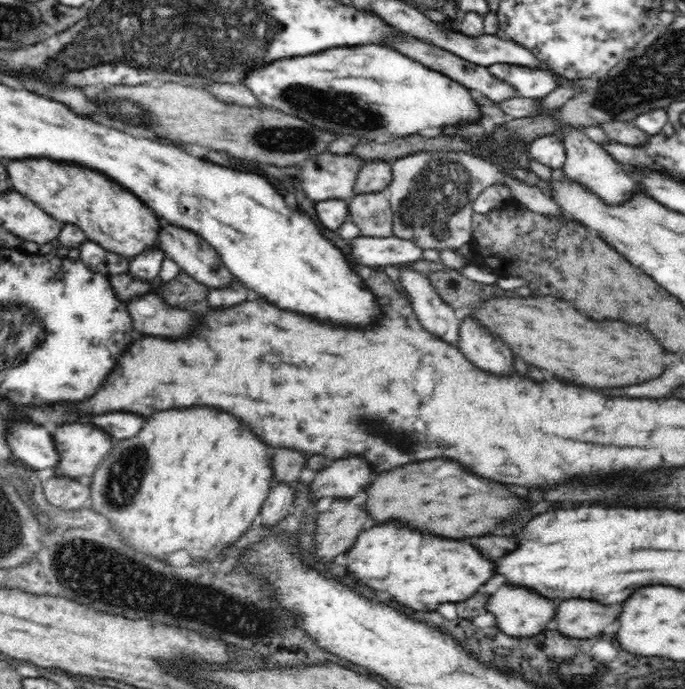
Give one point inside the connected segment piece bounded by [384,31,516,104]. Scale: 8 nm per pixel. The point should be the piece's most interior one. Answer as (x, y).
(479, 79)

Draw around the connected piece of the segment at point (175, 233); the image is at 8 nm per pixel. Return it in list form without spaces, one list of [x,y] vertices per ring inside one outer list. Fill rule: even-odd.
[[[160,219],[159,248],[162,249],[176,264],[178,264],[181,272],[188,273],[192,278],[201,282],[208,288],[226,288],[232,282],[235,282],[235,277],[232,272],[224,266],[220,255],[212,250],[212,246],[207,245],[205,241],[194,234],[190,230],[172,226]]]

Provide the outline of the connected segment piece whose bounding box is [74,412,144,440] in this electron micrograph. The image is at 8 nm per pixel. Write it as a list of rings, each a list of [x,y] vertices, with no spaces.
[[[108,412],[102,416],[92,415],[76,415],[74,420],[86,420],[98,428],[102,428],[104,432],[108,432],[110,436],[124,440],[124,438],[132,438],[140,432],[144,418],[138,414],[128,414],[128,412]]]

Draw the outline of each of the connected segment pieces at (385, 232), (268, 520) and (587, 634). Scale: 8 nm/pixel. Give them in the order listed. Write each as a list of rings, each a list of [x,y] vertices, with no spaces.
[[[386,191],[354,194],[348,201],[348,214],[364,236],[385,237],[393,234],[393,210]]]
[[[279,483],[270,490],[266,497],[266,502],[262,505],[260,513],[260,522],[264,526],[274,526],[276,522],[280,522],[282,518],[288,516],[288,508],[292,506],[295,498],[294,484]]]
[[[566,600],[558,604],[556,624],[558,630],[570,638],[592,638],[612,622],[616,622],[620,608],[602,606],[588,600]]]

